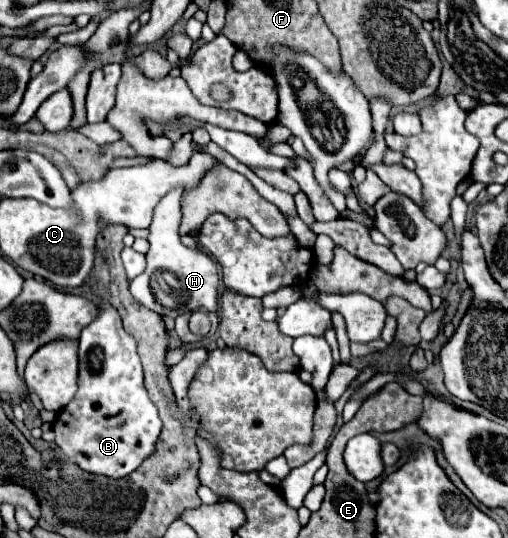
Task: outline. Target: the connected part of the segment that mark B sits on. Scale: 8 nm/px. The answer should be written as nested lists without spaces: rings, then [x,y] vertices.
[[[95,250],[95,268],[87,282],[101,298],[103,306],[99,308],[99,316],[81,332],[79,390],[53,422],[55,444],[65,458],[81,470],[107,478],[123,478],[135,472],[141,462],[155,452],[155,442],[161,434],[161,420],[143,386],[137,342],[125,332],[119,312],[115,312],[107,302],[109,270],[99,250]]]

